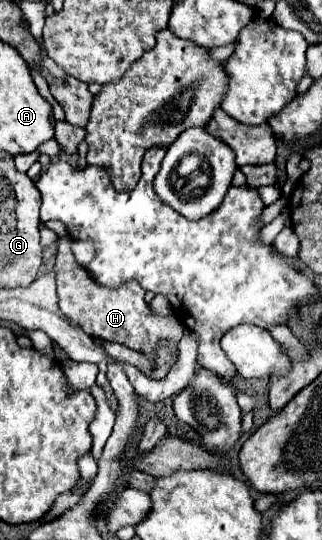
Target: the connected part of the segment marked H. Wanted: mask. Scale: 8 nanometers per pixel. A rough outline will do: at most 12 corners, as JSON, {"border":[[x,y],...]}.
{"border":[[58,239],[60,311],[86,335],[126,345],[158,369],[184,325],[156,315],[140,285],[102,289]]}

